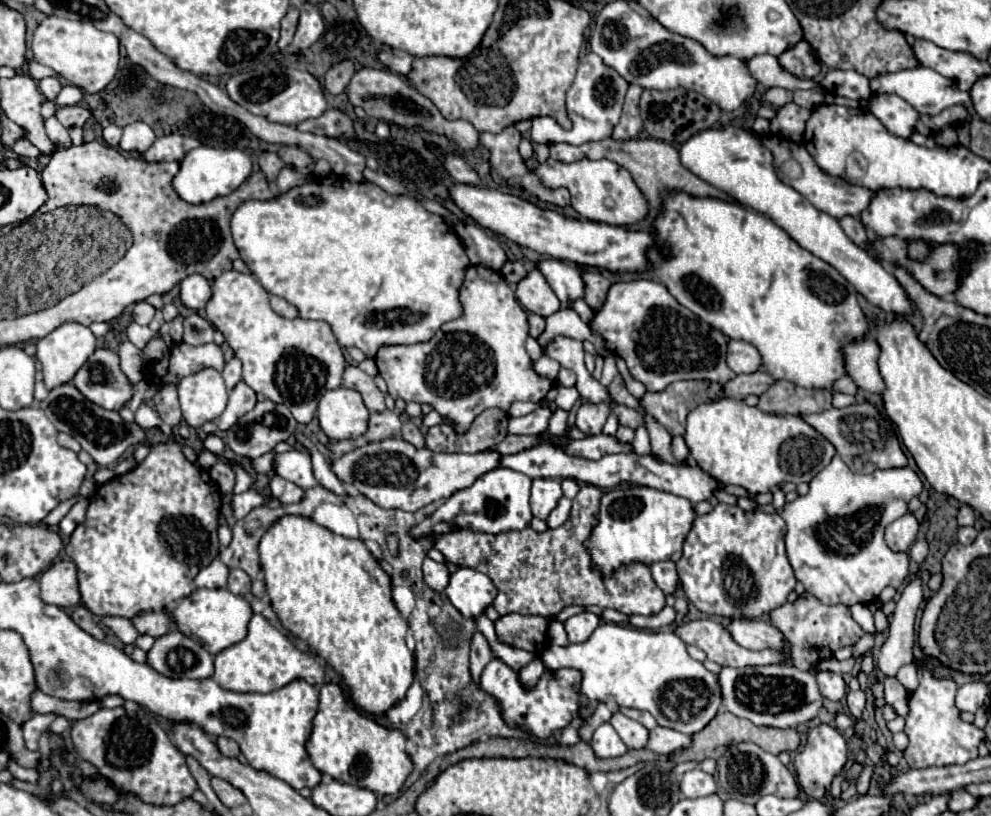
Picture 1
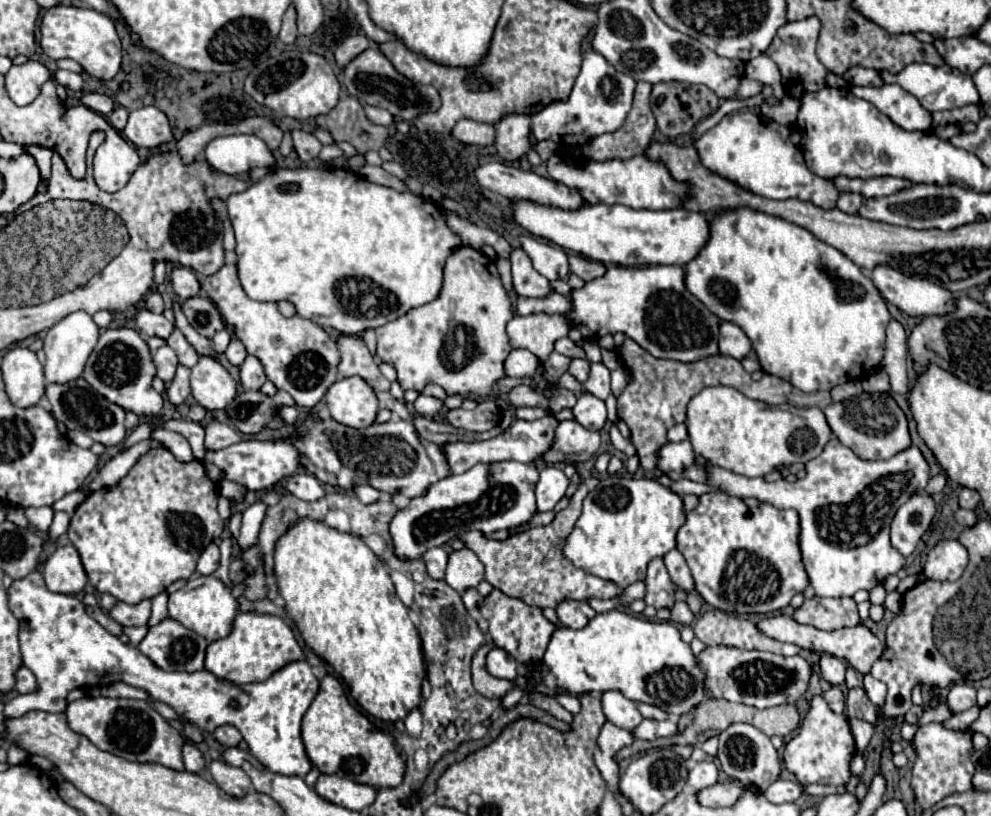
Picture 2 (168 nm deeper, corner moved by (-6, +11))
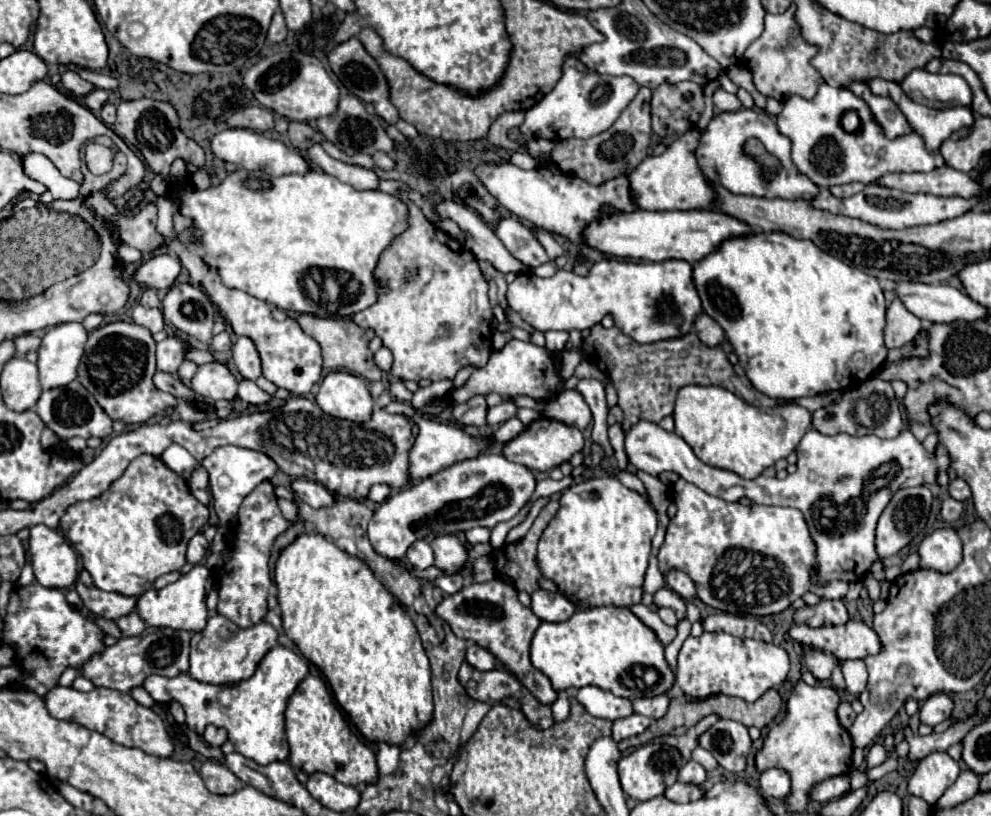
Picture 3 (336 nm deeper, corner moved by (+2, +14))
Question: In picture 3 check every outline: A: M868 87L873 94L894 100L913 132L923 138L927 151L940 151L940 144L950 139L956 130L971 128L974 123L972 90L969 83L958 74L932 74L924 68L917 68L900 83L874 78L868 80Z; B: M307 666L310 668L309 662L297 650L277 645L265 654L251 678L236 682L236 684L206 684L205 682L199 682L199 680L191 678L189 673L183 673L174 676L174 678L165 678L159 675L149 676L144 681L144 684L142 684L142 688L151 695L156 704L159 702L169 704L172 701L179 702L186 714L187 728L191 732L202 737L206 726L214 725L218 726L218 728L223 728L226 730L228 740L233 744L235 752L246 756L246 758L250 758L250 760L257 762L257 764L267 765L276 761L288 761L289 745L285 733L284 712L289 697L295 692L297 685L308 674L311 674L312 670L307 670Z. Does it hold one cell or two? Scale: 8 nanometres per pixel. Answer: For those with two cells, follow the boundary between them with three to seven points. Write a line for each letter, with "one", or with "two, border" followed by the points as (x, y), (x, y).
A: two, border (900, 83), (899, 86), (912, 99), (929, 107), (944, 108), (957, 105), (970, 107)
B: one

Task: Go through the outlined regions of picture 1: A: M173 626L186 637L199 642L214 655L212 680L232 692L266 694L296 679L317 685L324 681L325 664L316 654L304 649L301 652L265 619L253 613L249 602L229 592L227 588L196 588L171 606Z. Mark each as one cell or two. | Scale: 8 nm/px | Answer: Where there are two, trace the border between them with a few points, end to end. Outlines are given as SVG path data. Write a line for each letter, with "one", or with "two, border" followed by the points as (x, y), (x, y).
A: two, border (253, 613), (245, 627), (245, 635), (214, 655)

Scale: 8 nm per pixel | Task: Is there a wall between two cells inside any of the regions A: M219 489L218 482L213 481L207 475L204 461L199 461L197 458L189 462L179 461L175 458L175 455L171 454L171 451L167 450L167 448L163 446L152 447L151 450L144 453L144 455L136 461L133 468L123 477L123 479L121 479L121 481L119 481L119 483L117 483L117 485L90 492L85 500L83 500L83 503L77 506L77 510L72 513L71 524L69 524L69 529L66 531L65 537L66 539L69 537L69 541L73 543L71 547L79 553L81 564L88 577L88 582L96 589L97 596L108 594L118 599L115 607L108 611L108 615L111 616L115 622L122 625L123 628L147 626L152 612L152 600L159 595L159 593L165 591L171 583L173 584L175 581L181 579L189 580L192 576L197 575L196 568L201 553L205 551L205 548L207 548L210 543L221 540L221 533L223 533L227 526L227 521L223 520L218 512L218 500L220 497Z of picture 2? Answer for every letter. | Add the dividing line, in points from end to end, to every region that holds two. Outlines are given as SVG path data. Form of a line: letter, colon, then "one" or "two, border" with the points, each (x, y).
A: two, border (151, 600), (144, 598), (135, 604), (118, 602)

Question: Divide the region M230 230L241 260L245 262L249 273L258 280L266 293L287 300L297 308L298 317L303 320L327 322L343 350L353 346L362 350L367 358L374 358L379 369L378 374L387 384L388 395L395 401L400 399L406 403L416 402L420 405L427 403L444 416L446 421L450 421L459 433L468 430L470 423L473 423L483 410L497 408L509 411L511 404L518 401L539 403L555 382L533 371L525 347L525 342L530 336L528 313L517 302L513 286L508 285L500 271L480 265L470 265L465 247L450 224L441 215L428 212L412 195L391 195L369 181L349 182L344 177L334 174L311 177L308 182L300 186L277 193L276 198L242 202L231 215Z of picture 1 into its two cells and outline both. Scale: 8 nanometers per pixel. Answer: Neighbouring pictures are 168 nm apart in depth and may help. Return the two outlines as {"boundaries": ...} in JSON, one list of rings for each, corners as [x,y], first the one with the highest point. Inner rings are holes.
{"boundaries":[[[[328,174],[326,177],[311,177],[308,182],[300,186],[277,193],[276,198],[242,202],[231,215],[230,230],[241,260],[245,262],[249,273],[258,280],[266,293],[287,300],[297,308],[298,317],[303,320],[327,322],[343,350],[353,346],[362,350],[367,358],[373,359],[380,346],[414,344],[430,340],[434,331],[437,331],[442,324],[462,314],[461,303],[458,302],[458,287],[461,287],[466,267],[470,265],[465,247],[441,215],[428,212],[412,195],[391,195],[369,181],[349,182],[344,177],[334,174]]],[[[480,265],[467,266],[461,287],[458,287],[458,302],[461,303],[462,314],[442,324],[430,340],[380,346],[377,354],[374,354],[374,360],[378,374],[387,384],[388,395],[395,401],[400,399],[420,405],[427,403],[446,421],[450,421],[457,432],[462,433],[469,429],[470,423],[483,410],[497,408],[509,411],[511,404],[518,401],[539,403],[555,381],[533,371],[525,347],[530,336],[528,313],[517,302],[513,286],[508,285],[500,271]]]]}

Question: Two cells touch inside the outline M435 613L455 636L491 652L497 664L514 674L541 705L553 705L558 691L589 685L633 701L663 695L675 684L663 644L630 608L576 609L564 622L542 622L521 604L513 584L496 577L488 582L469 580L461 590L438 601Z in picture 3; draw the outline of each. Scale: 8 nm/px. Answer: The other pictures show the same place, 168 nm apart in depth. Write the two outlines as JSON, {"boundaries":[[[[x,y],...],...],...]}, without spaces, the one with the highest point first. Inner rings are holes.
{"boundaries":[[[[500,577],[488,582],[469,580],[461,590],[438,601],[435,613],[448,624],[448,627],[451,627],[455,636],[491,652],[497,664],[499,666],[503,664],[505,672],[514,674],[539,704],[551,706],[557,700],[558,691],[551,686],[547,676],[531,664],[529,656],[531,639],[542,621],[531,612],[530,608],[521,604],[518,590],[513,584]]],[[[606,606],[576,609],[564,622],[541,622],[531,639],[529,656],[556,691],[590,685],[633,701],[663,695],[674,686],[675,673],[665,660],[664,650],[655,632],[630,608]]]]}

